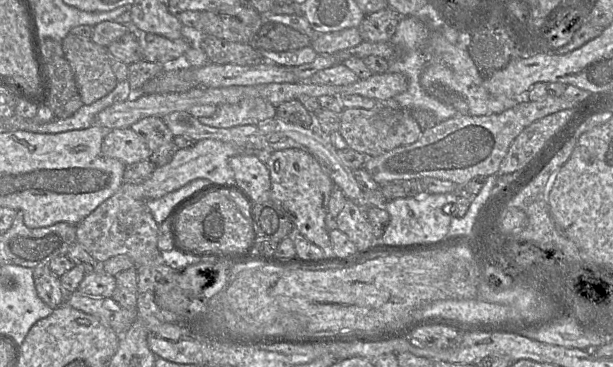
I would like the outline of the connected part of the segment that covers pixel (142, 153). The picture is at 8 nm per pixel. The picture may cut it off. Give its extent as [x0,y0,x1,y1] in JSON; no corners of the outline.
[102,128,152,166]

